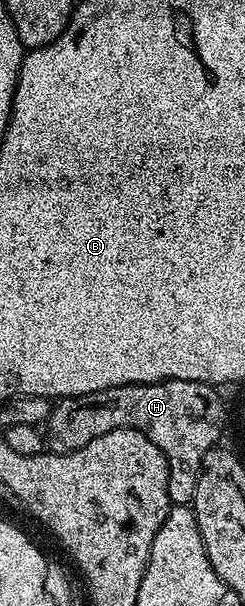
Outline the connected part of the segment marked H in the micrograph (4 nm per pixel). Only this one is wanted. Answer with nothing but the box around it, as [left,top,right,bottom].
[45,379,227,505]

